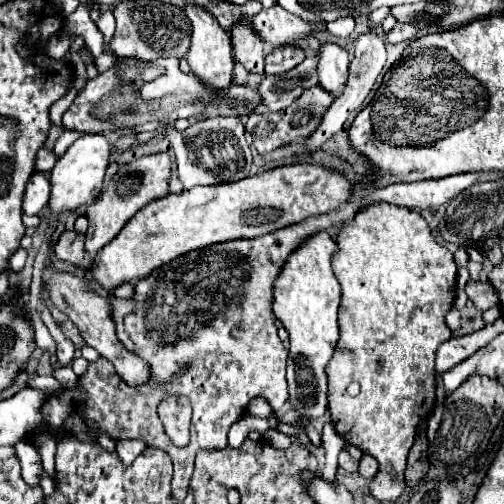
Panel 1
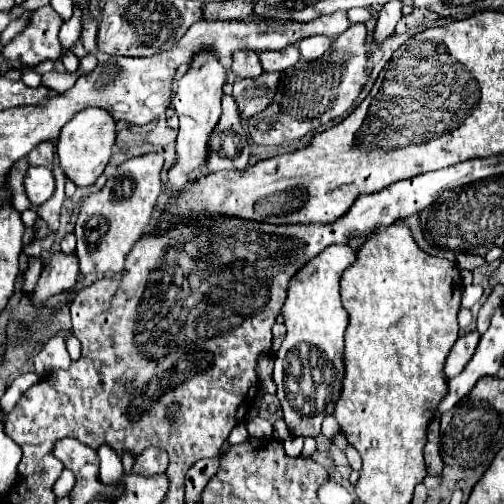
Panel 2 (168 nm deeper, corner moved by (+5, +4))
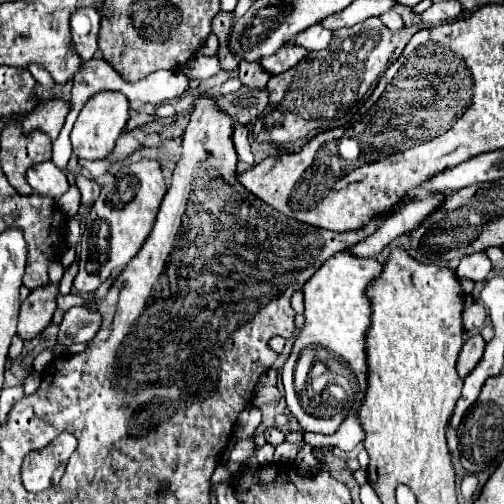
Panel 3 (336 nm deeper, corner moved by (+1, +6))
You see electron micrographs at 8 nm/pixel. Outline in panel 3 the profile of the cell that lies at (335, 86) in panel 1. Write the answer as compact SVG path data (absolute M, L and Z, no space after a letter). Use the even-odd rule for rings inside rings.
M313 25L303 33L299 33L299 37L295 37L295 43L307 51L319 51L319 49L327 49L331 37L333 33L329 29L323 29L321 25Z

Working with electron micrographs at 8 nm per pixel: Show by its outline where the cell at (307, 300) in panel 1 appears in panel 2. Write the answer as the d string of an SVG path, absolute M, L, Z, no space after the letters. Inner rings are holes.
M349 245L327 247L323 255L317 255L291 279L287 291L287 303L283 305L283 319L287 325L287 335L275 353L273 381L277 385L277 397L285 413L285 421L293 435L311 435L321 433L321 423L327 415L333 415L335 403L343 389L345 365L343 365L343 335L349 325L349 313L341 303L339 279L347 267L357 261L357 251ZM305 355L309 359L305 359ZM309 363L309 365L307 365ZM309 371L313 379L313 389L305 389L301 383ZM295 385L295 387L291 387ZM303 411L303 413L301 413Z

